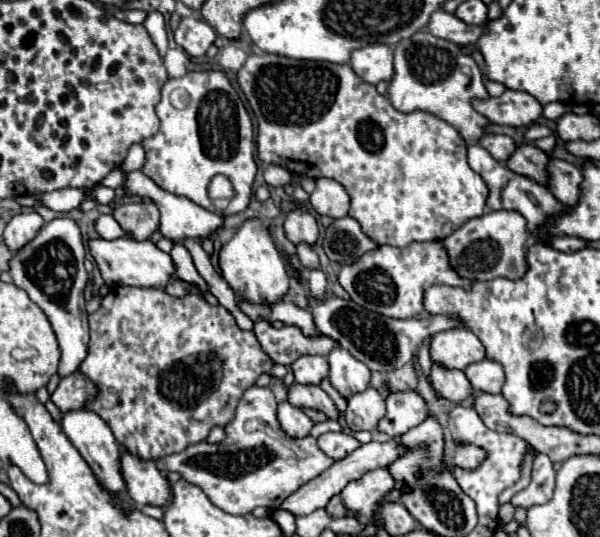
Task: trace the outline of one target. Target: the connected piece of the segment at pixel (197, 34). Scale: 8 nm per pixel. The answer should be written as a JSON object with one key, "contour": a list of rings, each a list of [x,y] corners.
{"contour":[[[184,17],[180,21],[178,31],[174,33],[174,39],[180,47],[184,47],[184,51],[190,57],[202,57],[208,51],[208,47],[214,43],[216,33],[206,21]]]}

